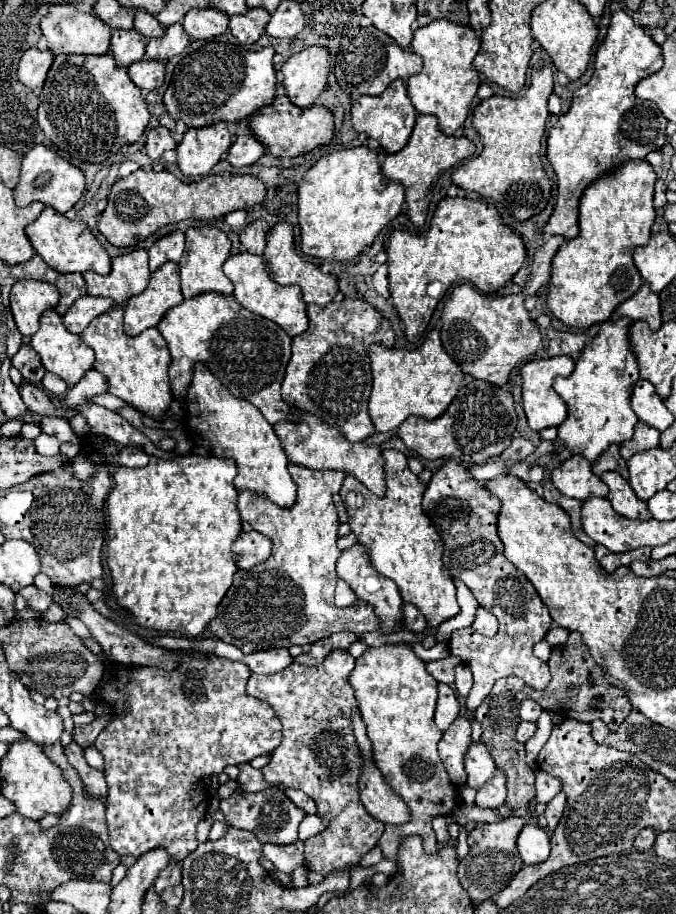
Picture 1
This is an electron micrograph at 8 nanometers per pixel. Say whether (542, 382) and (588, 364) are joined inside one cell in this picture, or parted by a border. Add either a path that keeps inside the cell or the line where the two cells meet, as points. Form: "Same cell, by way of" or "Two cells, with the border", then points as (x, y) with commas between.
Two cells, with the border (558, 427), (567, 418), (567, 406), (554, 390), (553, 383), (558, 376), (570, 376), (575, 370), (575, 362)

